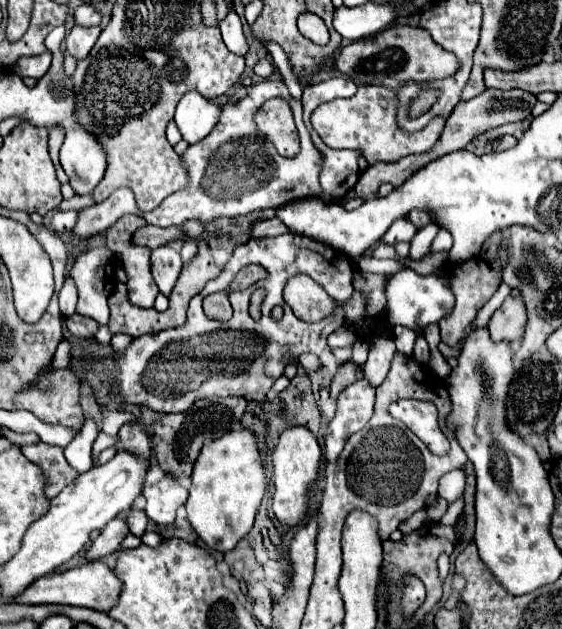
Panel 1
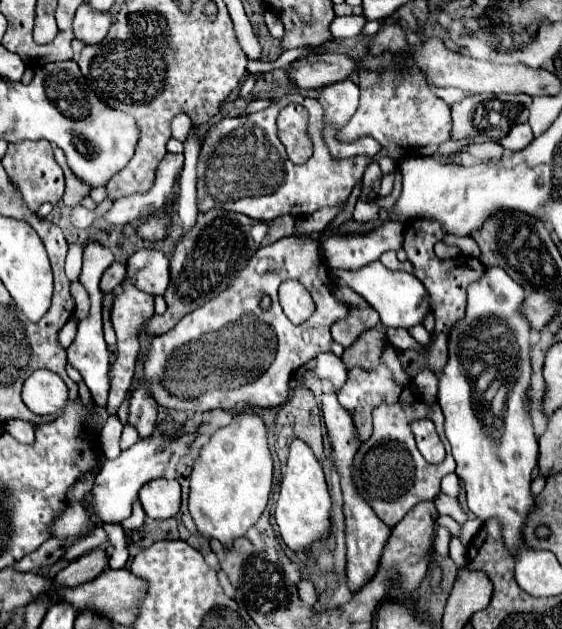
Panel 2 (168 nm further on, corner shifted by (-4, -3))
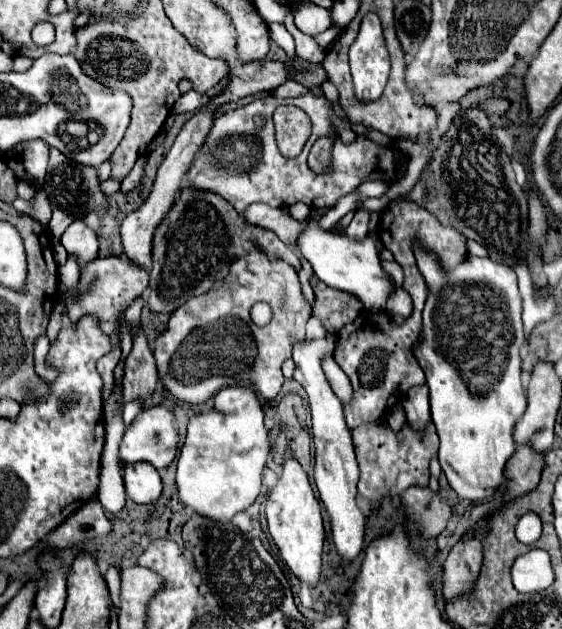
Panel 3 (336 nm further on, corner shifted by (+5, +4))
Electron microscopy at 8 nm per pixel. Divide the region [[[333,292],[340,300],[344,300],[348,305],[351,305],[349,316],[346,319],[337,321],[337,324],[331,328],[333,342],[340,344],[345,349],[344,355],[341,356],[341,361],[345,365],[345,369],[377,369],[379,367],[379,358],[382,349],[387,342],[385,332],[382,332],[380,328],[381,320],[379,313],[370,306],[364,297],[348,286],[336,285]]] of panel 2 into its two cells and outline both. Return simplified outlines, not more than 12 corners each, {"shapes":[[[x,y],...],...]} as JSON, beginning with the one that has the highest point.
{"shapes":[[[348,286],[333,292],[351,305],[349,316],[331,328],[333,342],[346,350],[369,329],[380,315]],[[380,326],[369,329],[341,356],[346,370],[379,367],[387,342]]]}

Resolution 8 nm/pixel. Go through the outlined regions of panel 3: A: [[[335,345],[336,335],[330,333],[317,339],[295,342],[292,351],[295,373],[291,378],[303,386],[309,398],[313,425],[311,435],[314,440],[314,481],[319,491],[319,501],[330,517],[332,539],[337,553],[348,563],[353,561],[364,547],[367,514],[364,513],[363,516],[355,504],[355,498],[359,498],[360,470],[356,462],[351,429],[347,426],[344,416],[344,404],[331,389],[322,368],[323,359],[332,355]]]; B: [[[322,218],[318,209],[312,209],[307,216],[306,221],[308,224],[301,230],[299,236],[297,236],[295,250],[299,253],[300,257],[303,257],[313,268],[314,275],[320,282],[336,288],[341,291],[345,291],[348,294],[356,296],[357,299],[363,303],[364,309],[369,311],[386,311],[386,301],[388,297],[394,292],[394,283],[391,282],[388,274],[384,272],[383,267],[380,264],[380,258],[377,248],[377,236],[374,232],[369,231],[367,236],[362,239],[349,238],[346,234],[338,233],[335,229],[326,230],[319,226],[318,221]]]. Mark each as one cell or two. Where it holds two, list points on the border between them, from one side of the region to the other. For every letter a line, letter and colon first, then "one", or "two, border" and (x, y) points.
A: one
B: one

